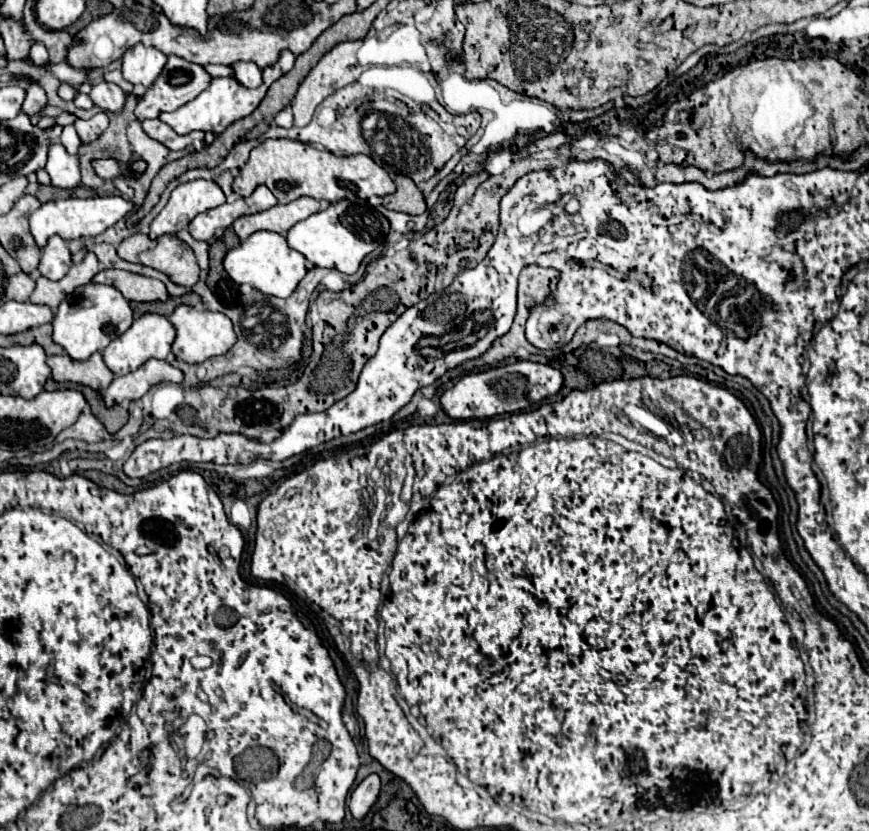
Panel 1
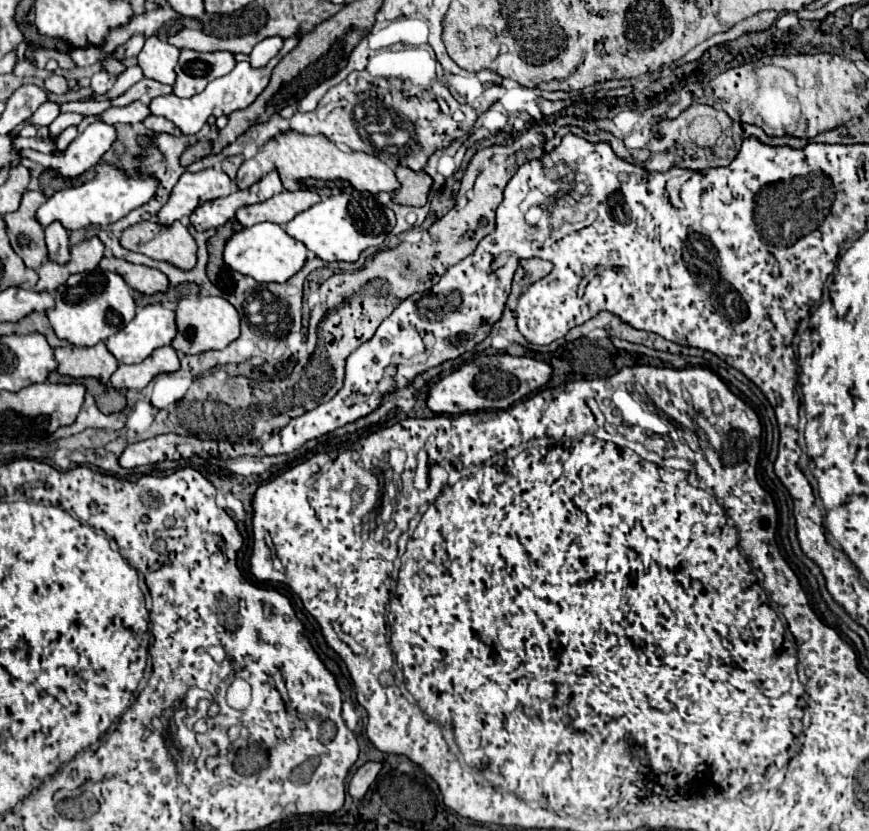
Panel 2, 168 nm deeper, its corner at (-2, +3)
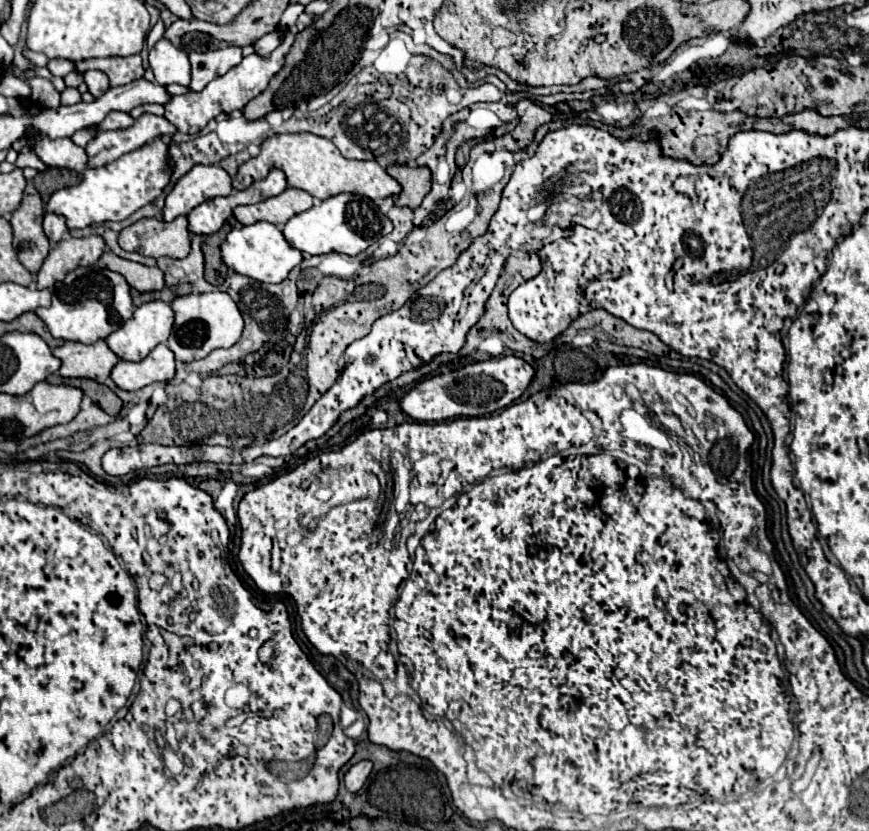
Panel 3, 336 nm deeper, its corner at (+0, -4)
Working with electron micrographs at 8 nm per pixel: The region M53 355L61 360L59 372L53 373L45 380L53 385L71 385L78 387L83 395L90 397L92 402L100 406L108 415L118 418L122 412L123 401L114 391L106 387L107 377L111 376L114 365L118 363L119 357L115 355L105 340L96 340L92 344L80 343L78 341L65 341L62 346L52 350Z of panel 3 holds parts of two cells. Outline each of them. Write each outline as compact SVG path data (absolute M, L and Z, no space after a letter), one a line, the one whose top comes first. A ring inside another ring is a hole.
M96 340L92 344L65 341L52 353L61 360L61 377L86 378L97 383L105 383L119 360L105 340Z
M59 372L48 376L45 381L53 385L71 385L78 387L83 392L83 395L90 397L92 402L100 406L100 409L103 409L108 415L112 415L112 417L116 419L122 412L123 401L121 401L120 397L118 397L114 391L106 387L103 383L97 383L92 379L86 378L61 377Z

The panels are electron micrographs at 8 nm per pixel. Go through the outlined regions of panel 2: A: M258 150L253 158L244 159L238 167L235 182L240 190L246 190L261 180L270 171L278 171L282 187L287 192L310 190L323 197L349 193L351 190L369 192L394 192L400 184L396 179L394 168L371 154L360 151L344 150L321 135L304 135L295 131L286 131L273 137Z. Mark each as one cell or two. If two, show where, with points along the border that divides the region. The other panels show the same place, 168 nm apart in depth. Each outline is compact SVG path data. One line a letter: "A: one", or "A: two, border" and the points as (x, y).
A: one

